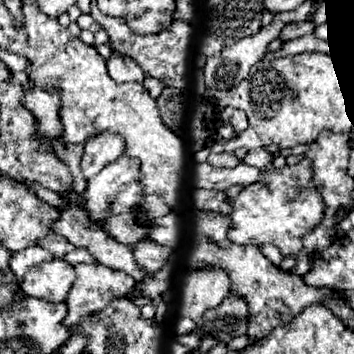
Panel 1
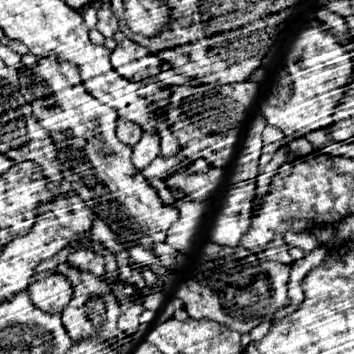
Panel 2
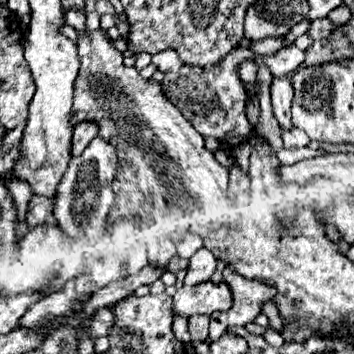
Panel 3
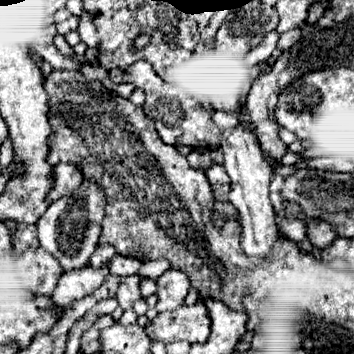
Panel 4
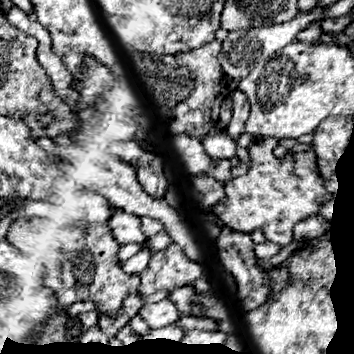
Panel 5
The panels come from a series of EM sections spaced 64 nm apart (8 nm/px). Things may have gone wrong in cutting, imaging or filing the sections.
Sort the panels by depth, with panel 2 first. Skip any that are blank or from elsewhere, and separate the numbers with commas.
2, 5, 1, 3, 4

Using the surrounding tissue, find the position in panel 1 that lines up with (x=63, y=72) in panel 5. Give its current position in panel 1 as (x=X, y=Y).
(x=57, y=125)

